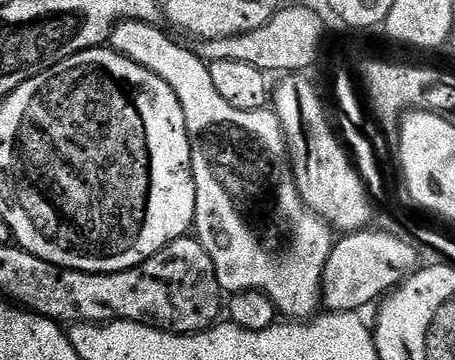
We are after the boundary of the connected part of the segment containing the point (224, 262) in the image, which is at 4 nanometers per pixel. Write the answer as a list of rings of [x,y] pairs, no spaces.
[[[124,20],[113,28],[110,47],[158,74],[178,94],[178,102],[182,102],[196,183],[194,236],[214,261],[214,274],[218,274],[221,289],[228,294],[261,292],[274,302],[281,317],[292,322],[313,319],[322,308],[324,271],[332,253],[334,232],[328,221],[312,212],[300,196],[280,119],[271,107],[238,110],[230,106],[210,79],[208,64],[191,47],[183,48],[178,41],[171,40],[162,29],[141,20]]]

